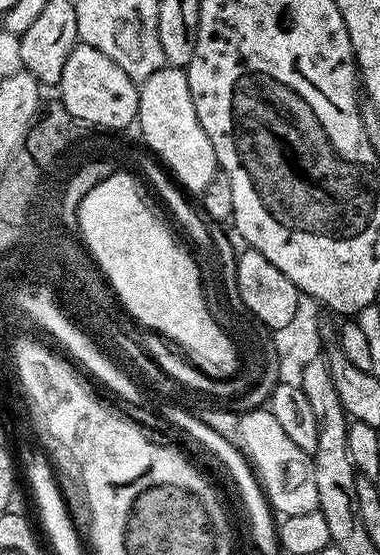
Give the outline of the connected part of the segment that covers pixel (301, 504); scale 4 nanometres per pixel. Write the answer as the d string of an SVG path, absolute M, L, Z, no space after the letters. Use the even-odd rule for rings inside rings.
M269 408L247 410L238 419L237 445L253 467L270 507L279 515L303 514L318 509L314 459L304 453L284 432Z

